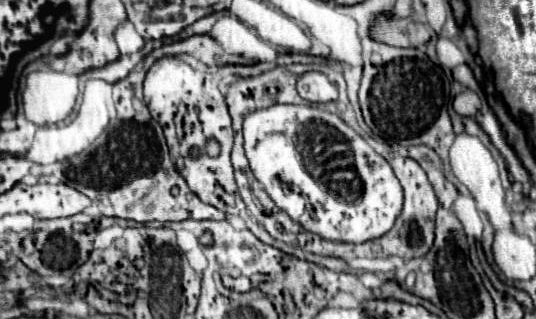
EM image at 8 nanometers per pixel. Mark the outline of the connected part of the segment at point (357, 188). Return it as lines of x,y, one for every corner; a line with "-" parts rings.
272,105
250,111
244,119
244,151
254,177
262,183
270,199
304,229
330,241
364,243
382,237
392,229
402,211
402,187
388,165
350,125
338,115
314,105

